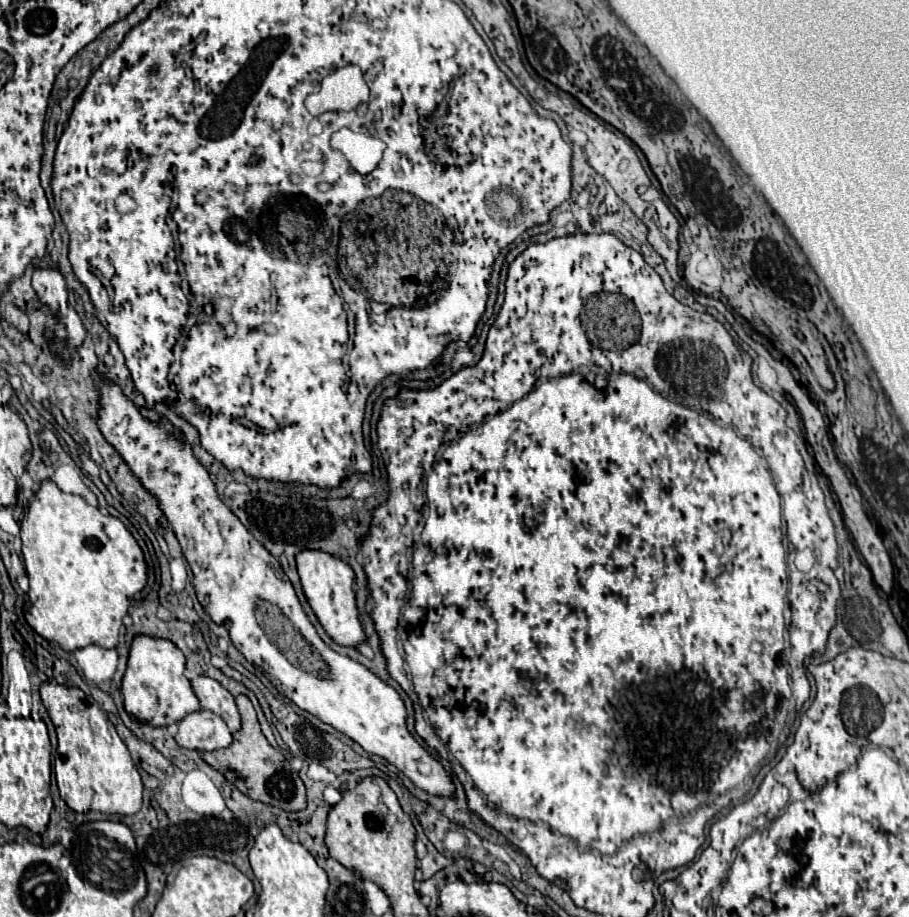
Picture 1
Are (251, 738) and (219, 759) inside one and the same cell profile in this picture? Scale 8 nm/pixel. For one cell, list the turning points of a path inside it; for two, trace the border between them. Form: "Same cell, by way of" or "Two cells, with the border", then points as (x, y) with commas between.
Same cell, by way of (230, 757)

